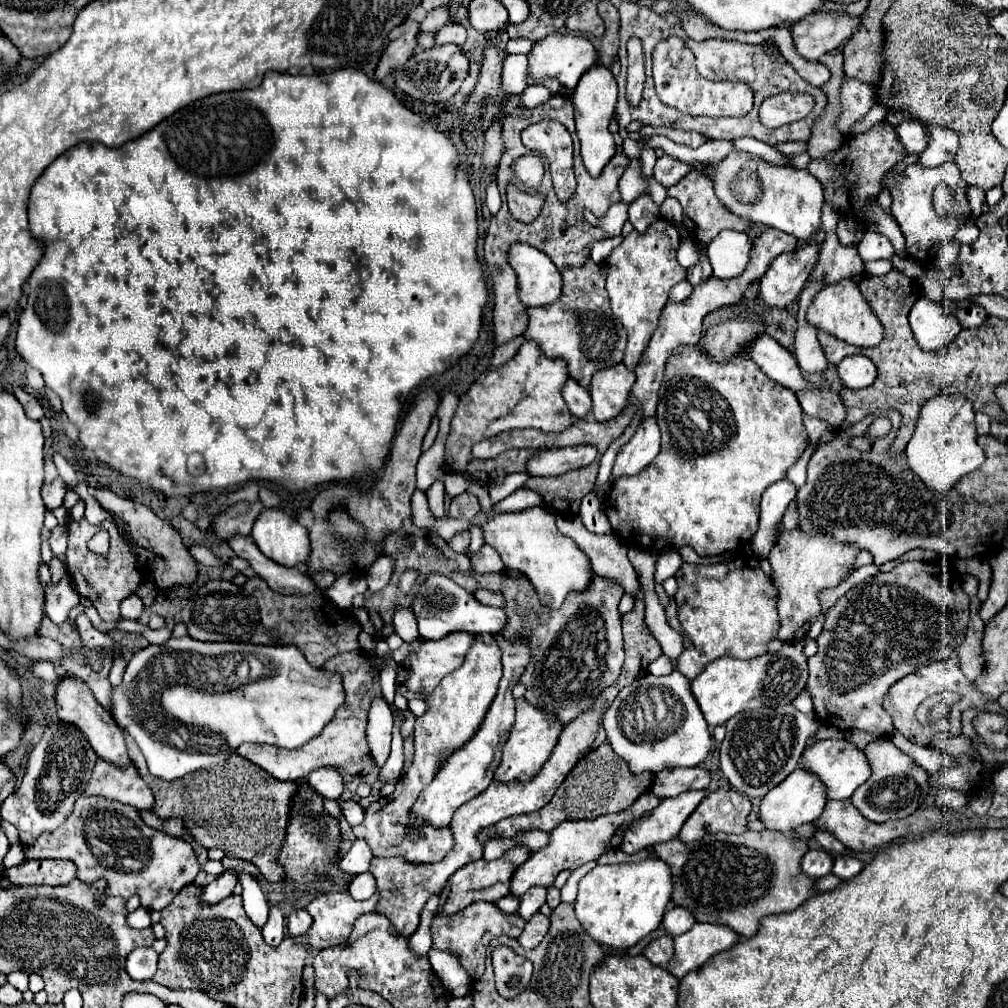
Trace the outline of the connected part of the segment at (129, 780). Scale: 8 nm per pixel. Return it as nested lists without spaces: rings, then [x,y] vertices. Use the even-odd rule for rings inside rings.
[[[98,760],[84,794],[118,800],[138,810],[150,810],[154,806],[154,794],[152,790],[148,790],[134,764],[116,766],[108,760]]]

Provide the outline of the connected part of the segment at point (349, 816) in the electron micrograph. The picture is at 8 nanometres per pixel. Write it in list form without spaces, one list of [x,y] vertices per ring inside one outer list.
[[[352,800],[342,804],[342,814],[344,814],[344,818],[348,820],[350,826],[358,826],[364,820],[364,808],[360,804],[352,802]]]

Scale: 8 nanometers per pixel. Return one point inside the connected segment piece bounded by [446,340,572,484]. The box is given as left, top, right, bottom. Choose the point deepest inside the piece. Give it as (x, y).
(526, 392)

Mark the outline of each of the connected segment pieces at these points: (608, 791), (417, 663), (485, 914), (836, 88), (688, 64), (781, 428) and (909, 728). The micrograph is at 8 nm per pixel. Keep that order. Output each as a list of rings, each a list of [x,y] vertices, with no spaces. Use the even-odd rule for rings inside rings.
[[[604,742],[602,746],[598,746],[596,750],[592,750],[590,754],[586,754],[576,768],[572,768],[572,772],[566,776],[564,784],[556,790],[556,796],[538,812],[532,814],[520,814],[514,818],[504,818],[494,826],[484,828],[476,838],[480,842],[486,842],[488,838],[516,838],[520,832],[528,832],[528,830],[544,830],[544,832],[552,832],[560,822],[564,820],[592,820],[598,818],[600,814],[610,814],[610,812],[622,812],[626,808],[630,808],[638,796],[642,796],[644,792],[650,790],[652,786],[652,774],[644,772],[640,776],[634,776],[632,772],[628,772],[628,766],[612,752],[610,744]]]
[[[452,632],[452,636],[446,636],[444,640],[438,640],[438,642],[426,640],[424,646],[416,654],[410,654],[410,658],[406,660],[406,666],[412,672],[408,676],[408,680],[404,682],[404,690],[408,692],[406,698],[414,700],[414,698],[430,696],[434,692],[434,688],[440,684],[440,680],[444,676],[448,676],[450,672],[454,672],[462,664],[462,660],[464,660],[464,656],[474,640],[476,640],[476,636],[470,632]]]
[[[474,902],[466,906],[464,910],[452,914],[452,916],[436,916],[432,920],[432,940],[434,948],[442,948],[452,952],[460,964],[468,970],[468,974],[478,980],[484,974],[484,960],[486,960],[486,948],[492,938],[506,934],[512,938],[518,938],[524,928],[524,918],[514,914],[504,914],[494,902]]]
[[[828,52],[820,58],[820,62],[828,66],[832,76],[822,86],[822,90],[828,98],[828,108],[812,124],[812,136],[808,140],[808,154],[812,160],[824,158],[832,150],[840,148],[840,144],[844,142],[844,136],[840,136],[840,132],[836,130],[836,120],[840,116],[840,86],[844,82],[842,54],[840,52]]]
[[[670,36],[656,46],[654,52],[654,84],[660,100],[680,112],[692,116],[746,116],[752,110],[752,88],[744,82],[712,82],[696,72],[692,50],[682,38]]]
[[[698,346],[680,348],[668,360],[656,416],[668,416],[668,434],[664,434],[660,454],[640,474],[616,478],[606,494],[606,512],[614,532],[628,542],[646,538],[650,546],[658,544],[660,550],[692,546],[700,556],[716,556],[752,542],[764,490],[784,480],[788,468],[810,446],[796,392],[776,384],[750,358],[732,358],[728,364],[720,364],[704,356]]]
[[[950,656],[948,660],[938,660],[938,662],[932,662],[928,666],[922,666],[920,670],[916,670],[912,676],[906,676],[902,680],[898,680],[890,690],[888,690],[888,696],[884,698],[884,708],[886,712],[892,716],[894,720],[894,728],[900,730],[906,738],[910,738],[912,742],[916,742],[918,746],[928,746],[930,740],[934,738],[934,730],[932,728],[926,728],[926,726],[918,726],[918,720],[914,716],[916,708],[920,702],[924,702],[928,696],[934,696],[934,694],[940,694],[940,692],[958,692],[960,696],[966,698],[966,702],[974,702],[974,706],[986,702],[986,696],[982,692],[978,692],[974,688],[974,684],[970,680],[966,680],[966,676],[962,674],[960,670],[960,662],[956,656]]]

